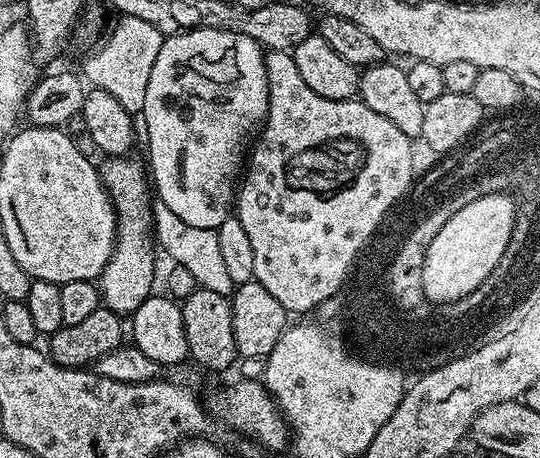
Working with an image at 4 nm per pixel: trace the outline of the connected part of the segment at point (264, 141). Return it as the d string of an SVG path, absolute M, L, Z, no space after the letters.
M265 51L265 68L267 69L267 89L269 90L269 112L263 124L263 130L252 148L247 159L247 170L239 183L239 190L235 196L235 217L243 225L247 232L247 238L251 240L251 250L255 256L254 280L263 289L268 289L279 305L283 305L286 313L293 311L313 311L317 306L328 304L329 292L334 293L337 283L341 282L341 277L345 271L345 263L350 259L350 255L361 246L361 240L369 234L370 228L380 219L382 211L389 203L393 202L394 196L398 192L408 192L413 177L413 143L414 140L403 129L396 125L391 125L387 117L375 113L375 109L367 109L367 105L361 102L360 98L348 99L347 101L327 101L327 97L319 97L303 81L303 76L299 74L299 69L295 69L295 61L289 51Z

